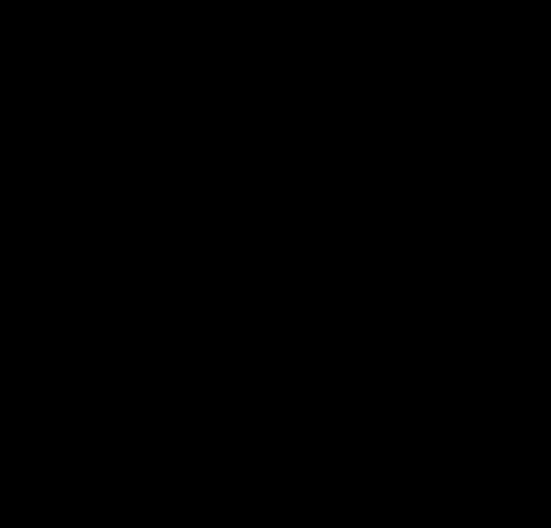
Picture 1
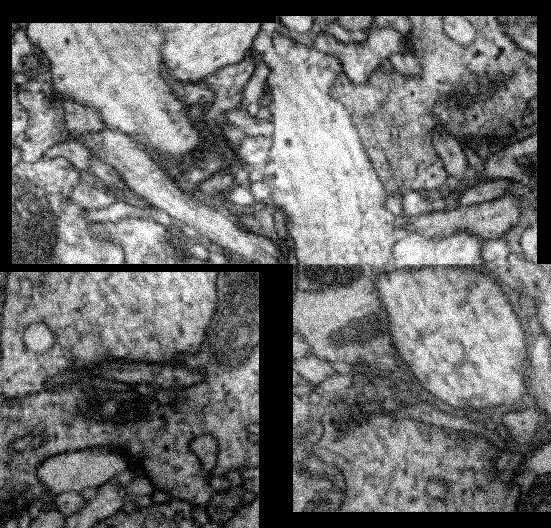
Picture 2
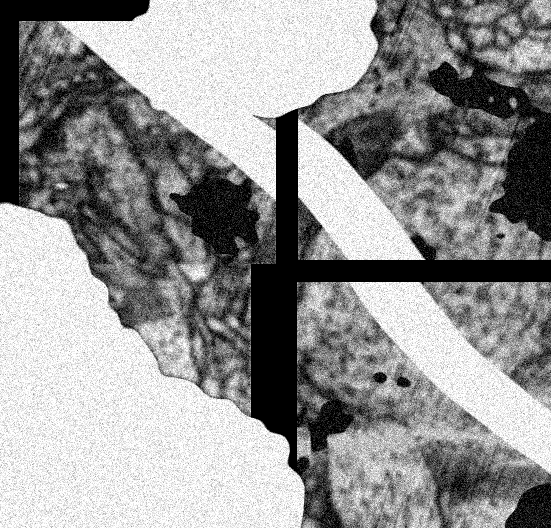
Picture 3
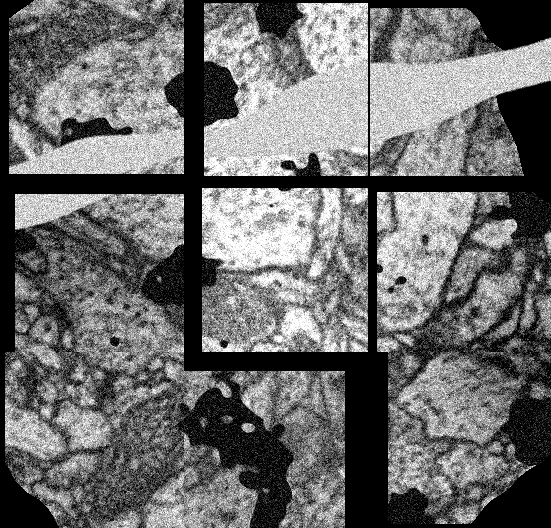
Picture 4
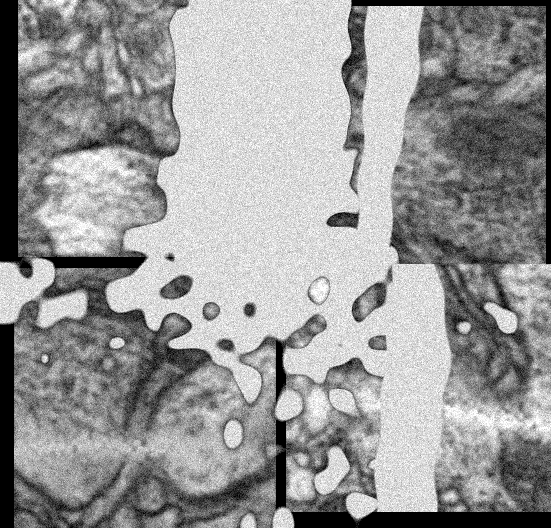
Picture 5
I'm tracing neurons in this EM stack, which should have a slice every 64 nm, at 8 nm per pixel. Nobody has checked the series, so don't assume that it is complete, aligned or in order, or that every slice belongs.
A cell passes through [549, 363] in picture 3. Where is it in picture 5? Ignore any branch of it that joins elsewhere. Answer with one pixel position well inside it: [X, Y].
[29, 398]

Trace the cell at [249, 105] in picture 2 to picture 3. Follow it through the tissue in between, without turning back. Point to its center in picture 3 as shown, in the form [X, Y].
[28, 174]

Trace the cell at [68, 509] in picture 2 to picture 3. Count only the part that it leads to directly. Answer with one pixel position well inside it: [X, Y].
[511, 23]

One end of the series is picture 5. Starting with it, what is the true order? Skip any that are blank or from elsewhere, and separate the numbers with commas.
5, 4, 3, 2

